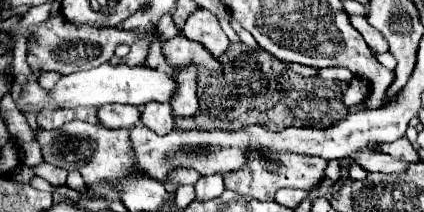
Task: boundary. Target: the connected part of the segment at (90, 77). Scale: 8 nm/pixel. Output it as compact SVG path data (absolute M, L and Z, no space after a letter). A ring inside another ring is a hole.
M126 63L120 65L100 65L96 69L90 71L76 71L70 75L64 75L58 83L56 89L52 93L44 91L36 81L28 83L22 87L24 97L18 99L18 109L24 111L28 105L34 105L38 109L44 107L78 107L78 105L108 105L108 103L128 103L128 105L136 105L136 107L144 107L148 101L162 101L162 103L170 103L170 99L176 95L178 83L174 79L174 75L162 73L158 69L150 69L150 67L130 67Z

